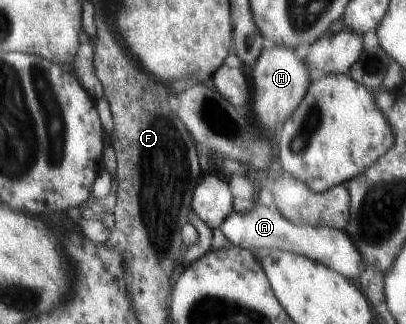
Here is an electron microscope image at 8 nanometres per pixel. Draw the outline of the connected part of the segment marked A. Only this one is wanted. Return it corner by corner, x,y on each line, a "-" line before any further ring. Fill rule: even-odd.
256,199
254,205
246,213
231,212
226,222
220,227
231,245
250,249
252,252
259,248
281,249
299,253
327,265
327,268
342,273
348,279
359,278
365,270
364,258
359,248
347,232
328,226
314,227
311,225
296,225
279,212
275,206
263,205

